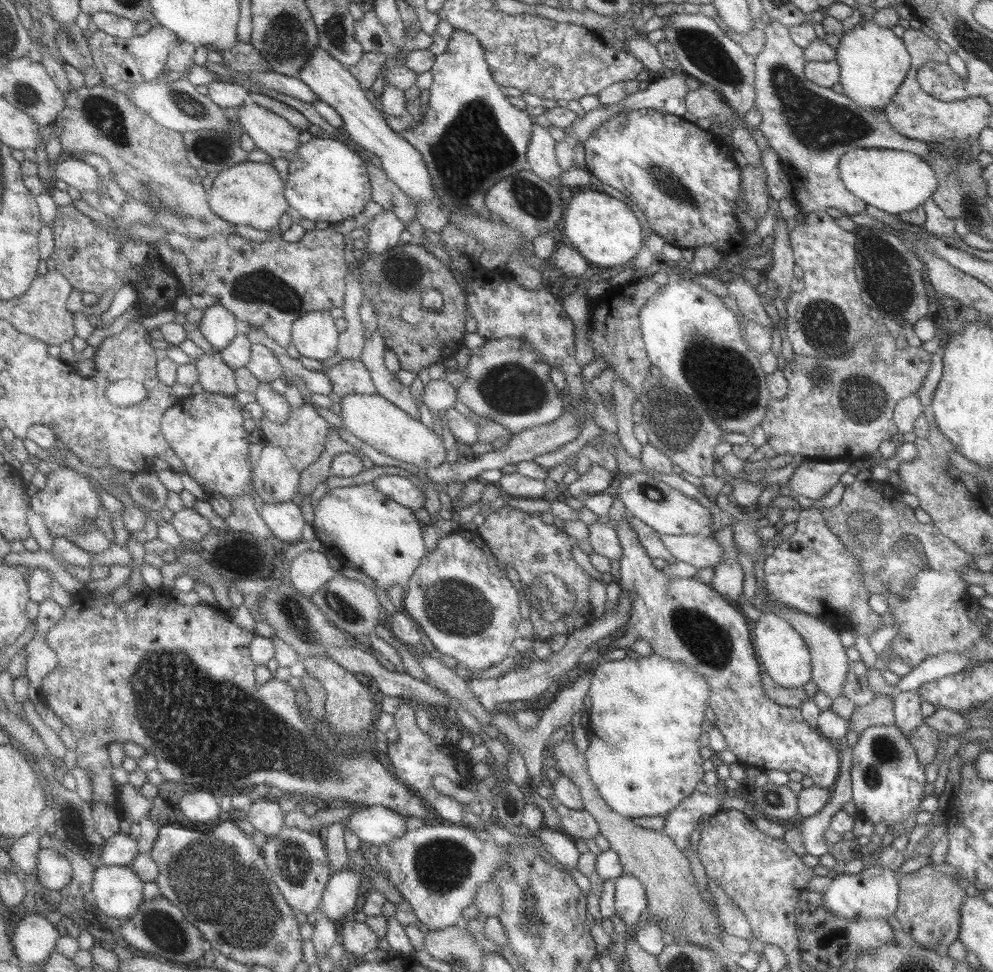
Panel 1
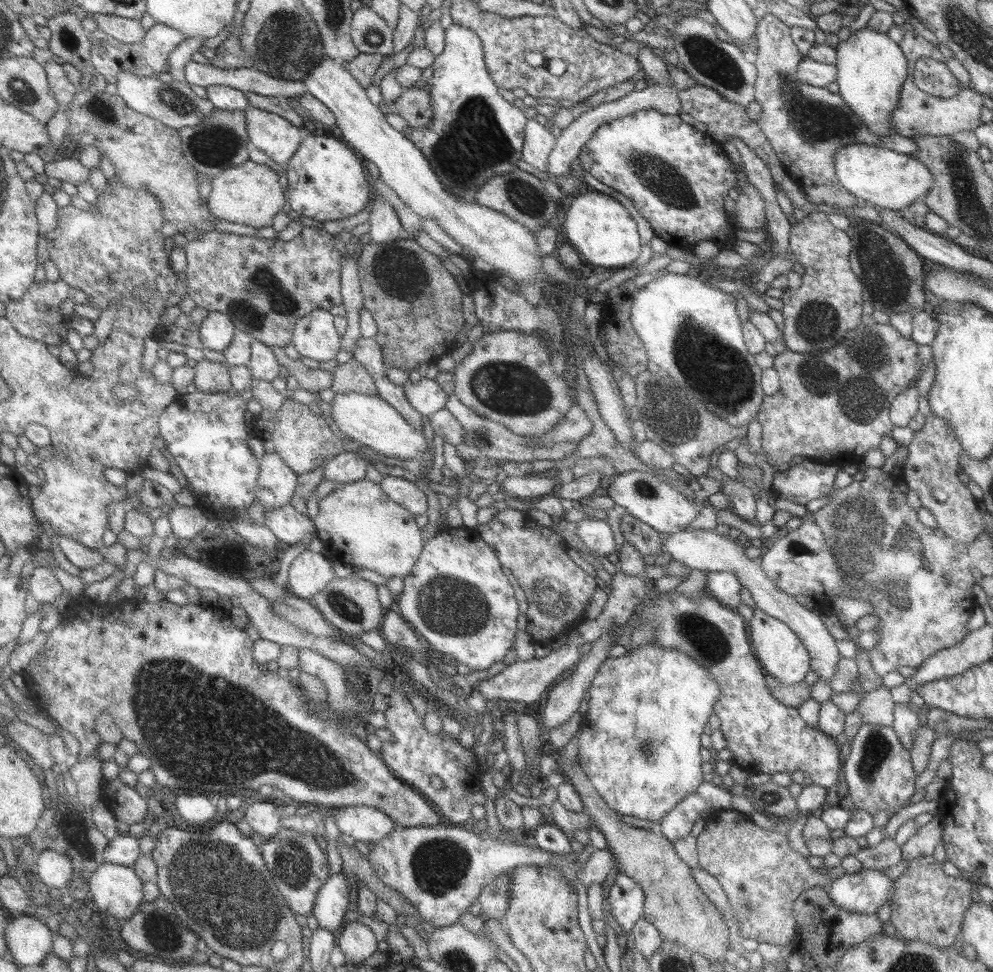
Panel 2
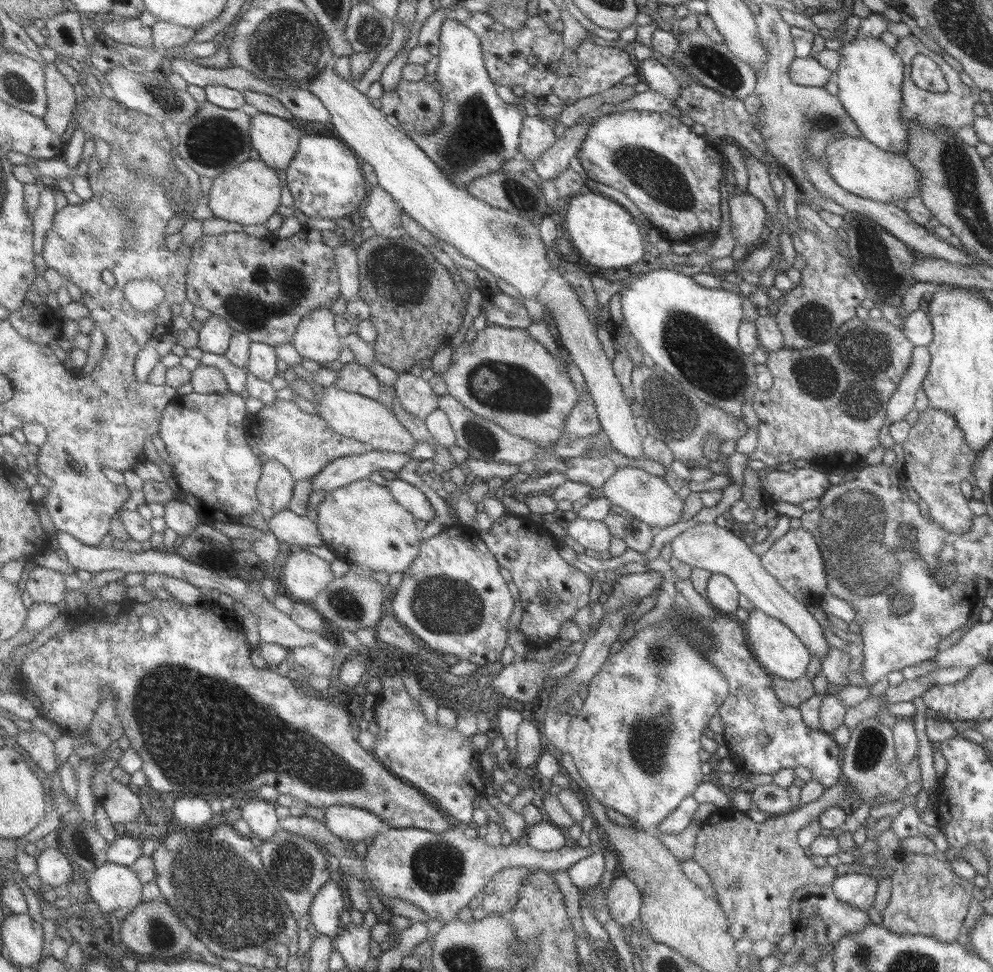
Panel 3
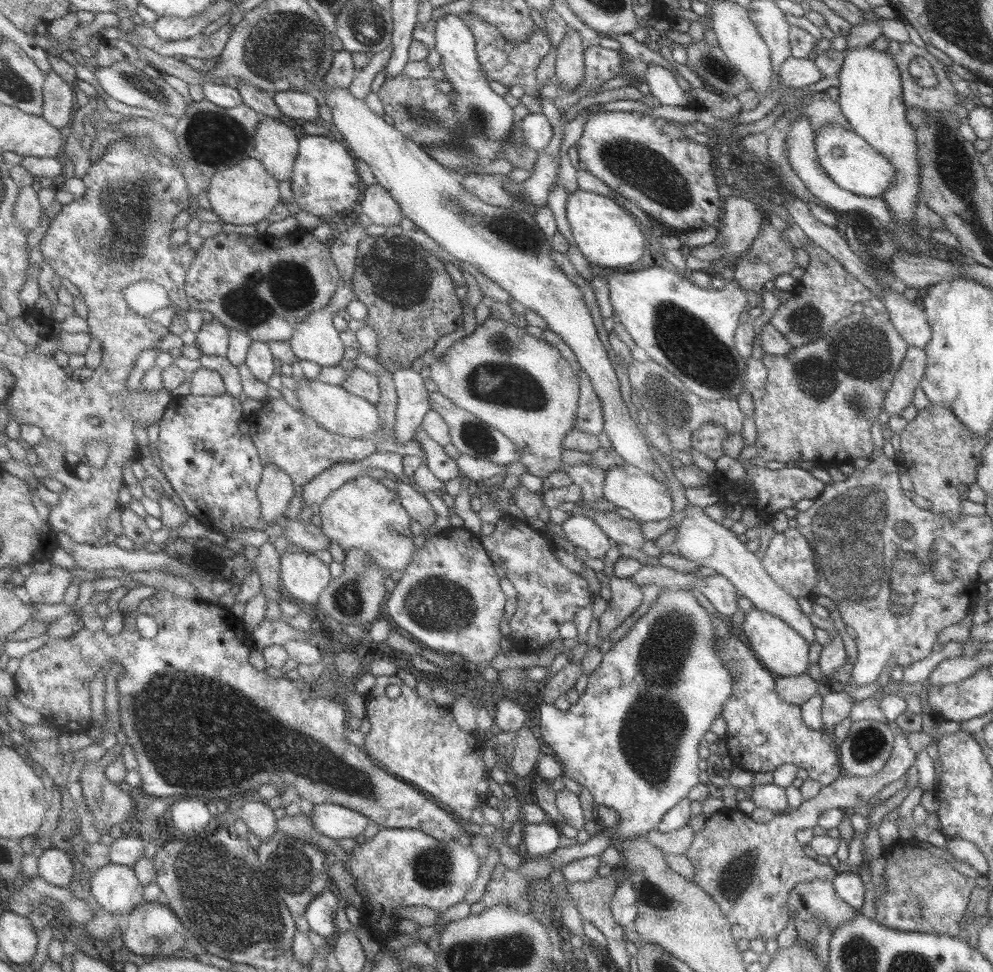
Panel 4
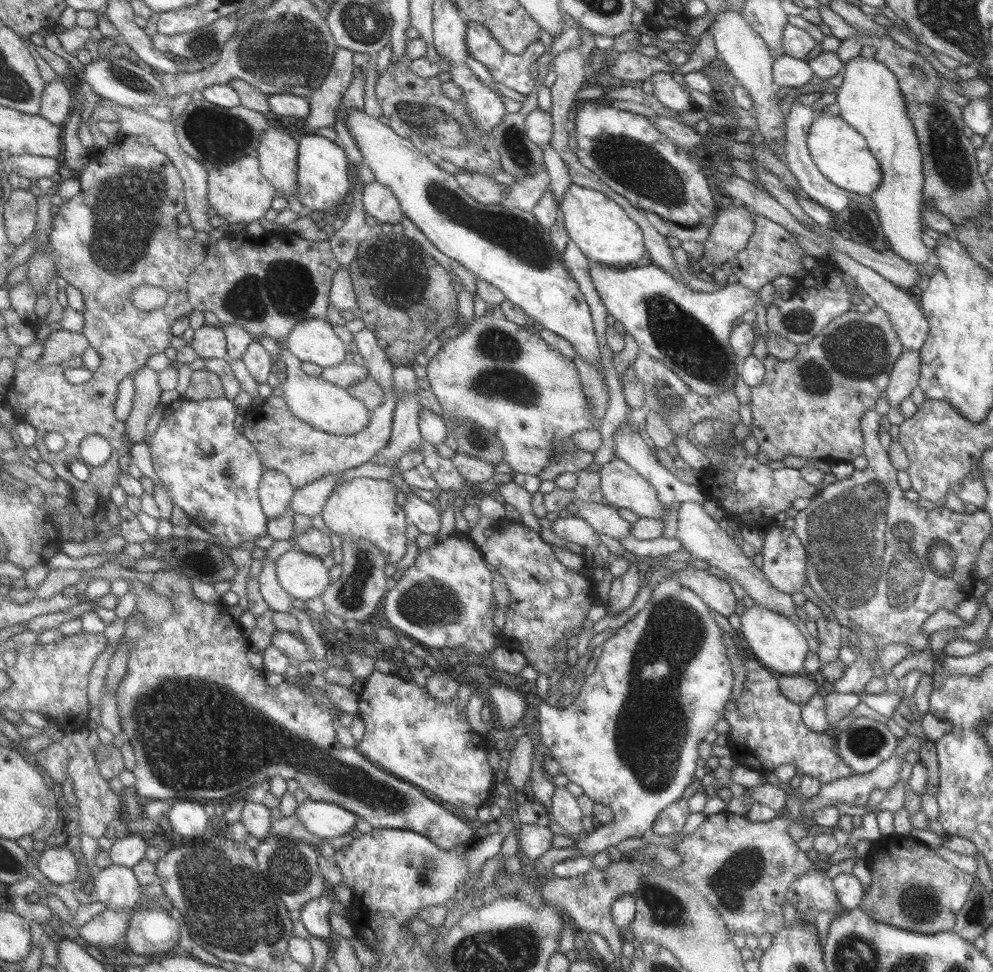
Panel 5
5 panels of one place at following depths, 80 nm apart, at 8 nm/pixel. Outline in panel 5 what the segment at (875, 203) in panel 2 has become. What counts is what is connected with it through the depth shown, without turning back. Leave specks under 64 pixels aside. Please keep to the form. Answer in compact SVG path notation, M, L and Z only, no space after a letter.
M824 111L814 117L807 133L806 145L817 172L837 188L859 197L867 197L879 187L881 170L877 160L869 154L864 138L845 124L834 111Z

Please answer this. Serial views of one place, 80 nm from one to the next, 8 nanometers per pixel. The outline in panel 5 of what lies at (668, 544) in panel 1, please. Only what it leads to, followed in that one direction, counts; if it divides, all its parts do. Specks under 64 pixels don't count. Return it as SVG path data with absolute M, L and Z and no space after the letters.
M695 502L680 503L677 511L675 538L680 542L680 556L696 558L697 561L703 560L708 566L719 568L729 580L733 580L735 584L739 584L743 588L745 596L751 598L754 605L788 618L805 639L810 638L806 632L804 621L795 615L795 605L791 595L783 594L769 584L769 581L761 574L760 569L753 565L752 558L741 553L740 543L732 538L729 531L721 530L717 521L705 513L701 504Z

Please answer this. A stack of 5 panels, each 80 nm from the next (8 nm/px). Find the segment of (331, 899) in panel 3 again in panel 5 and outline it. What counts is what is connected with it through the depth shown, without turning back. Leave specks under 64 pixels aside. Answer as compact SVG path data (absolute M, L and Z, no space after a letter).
M326 894L315 900L311 900L302 910L301 922L311 936L332 941L331 935L331 910L333 910L333 900Z

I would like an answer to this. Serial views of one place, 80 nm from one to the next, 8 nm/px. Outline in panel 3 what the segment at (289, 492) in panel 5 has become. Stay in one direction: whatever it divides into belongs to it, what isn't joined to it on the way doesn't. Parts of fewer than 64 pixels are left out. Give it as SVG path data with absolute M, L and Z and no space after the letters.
M265 460L262 477L258 484L261 512L266 522L289 508L296 488L296 477L281 461Z

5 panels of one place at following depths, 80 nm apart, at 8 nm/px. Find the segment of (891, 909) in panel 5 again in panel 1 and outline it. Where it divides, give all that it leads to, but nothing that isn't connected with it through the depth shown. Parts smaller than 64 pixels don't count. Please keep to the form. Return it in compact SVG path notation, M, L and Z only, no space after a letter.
M930 861L911 873L898 876L898 901L893 917L899 922L900 929L916 943L943 953L949 944L958 939L959 912L965 895L959 885L939 872Z

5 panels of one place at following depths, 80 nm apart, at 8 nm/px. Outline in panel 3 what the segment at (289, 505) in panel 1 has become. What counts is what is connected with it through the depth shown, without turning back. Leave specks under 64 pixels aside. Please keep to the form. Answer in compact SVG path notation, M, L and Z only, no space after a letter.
M289 508L277 513L267 524L281 542L286 542L288 545L297 544L301 550L326 545L321 538L318 524L309 520L307 516L299 516Z

